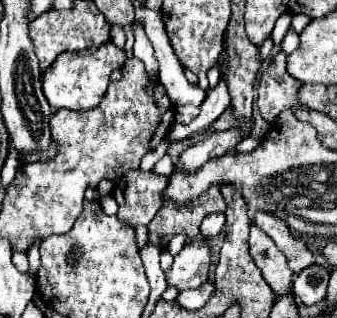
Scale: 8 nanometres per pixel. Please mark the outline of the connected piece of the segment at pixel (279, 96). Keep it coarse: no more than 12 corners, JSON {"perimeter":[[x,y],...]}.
{"perimeter":[[286,53],[272,59],[258,87],[258,111],[272,123],[296,109],[300,81],[286,71]]}

